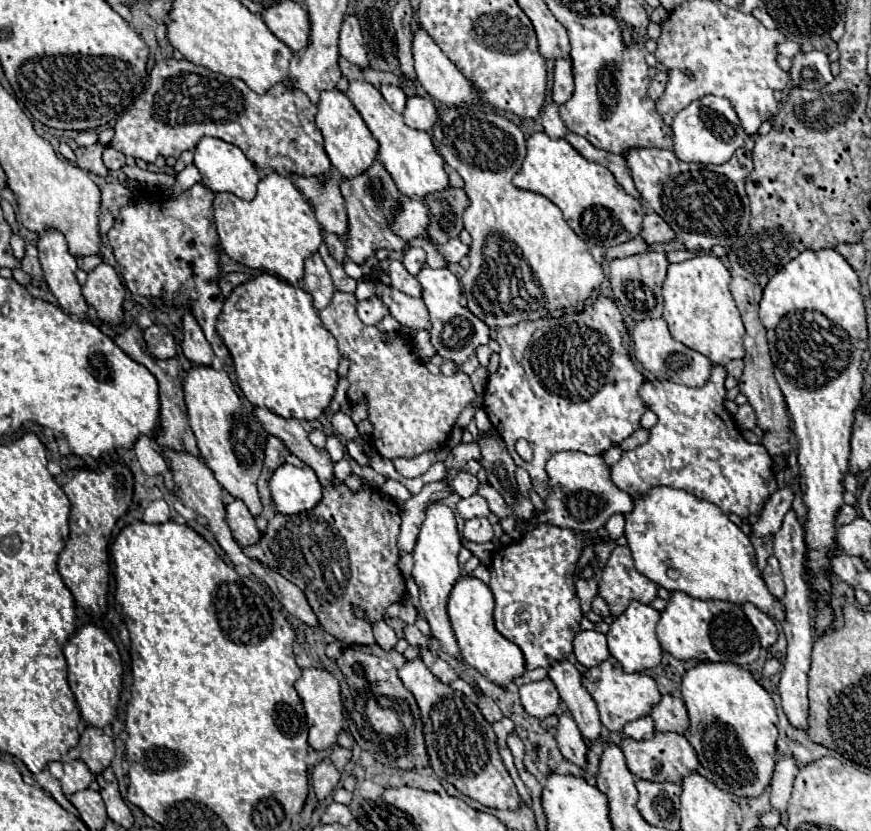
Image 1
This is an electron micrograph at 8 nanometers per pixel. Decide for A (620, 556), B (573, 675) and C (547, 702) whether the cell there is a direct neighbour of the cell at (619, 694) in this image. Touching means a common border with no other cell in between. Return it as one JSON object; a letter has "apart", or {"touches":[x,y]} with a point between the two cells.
{"A":"apart","B":{"touches":[592,700]},"C":"apart"}

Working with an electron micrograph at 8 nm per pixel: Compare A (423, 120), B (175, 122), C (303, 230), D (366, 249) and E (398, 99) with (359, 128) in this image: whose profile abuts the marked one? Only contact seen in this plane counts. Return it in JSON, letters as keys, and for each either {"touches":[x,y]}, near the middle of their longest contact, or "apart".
{"A":"apart","B":{"touches":[322,141]},"C":"apart","D":{"touches":[361,172]},"E":"apart"}

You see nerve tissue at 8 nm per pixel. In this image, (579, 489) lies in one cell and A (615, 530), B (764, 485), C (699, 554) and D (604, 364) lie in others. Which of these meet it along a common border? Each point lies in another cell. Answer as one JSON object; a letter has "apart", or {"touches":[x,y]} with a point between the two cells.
{"A":{"touches":[610,516]},"B":{"touches":[617,486]},"C":{"touches":[632,507]},"D":{"touches":[562,451]}}

